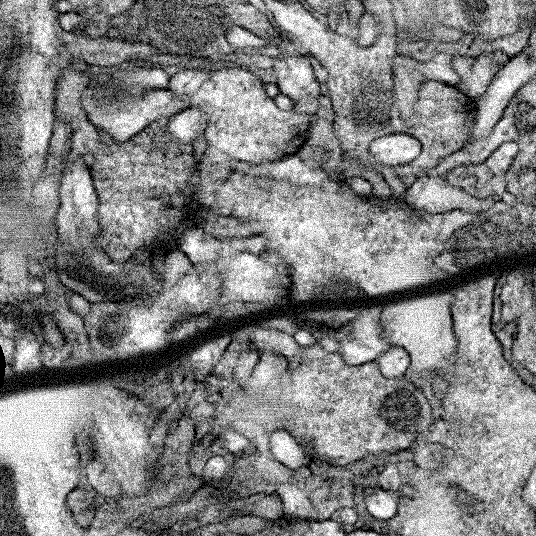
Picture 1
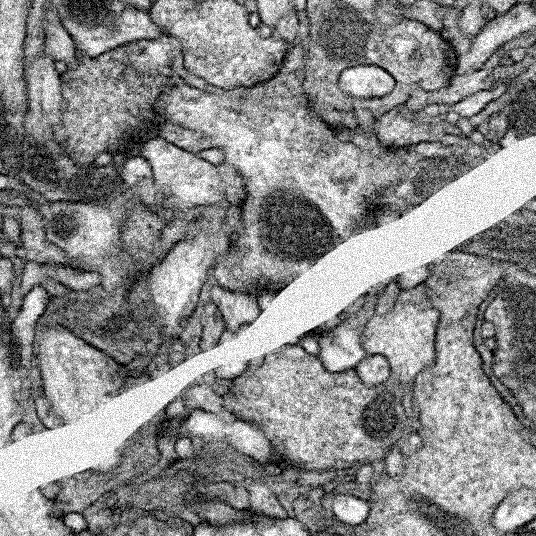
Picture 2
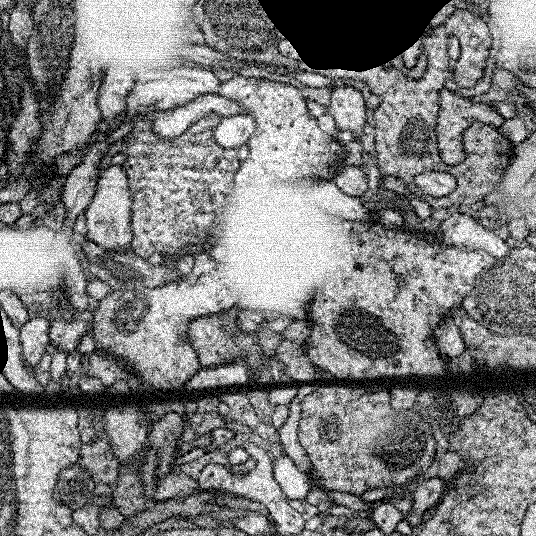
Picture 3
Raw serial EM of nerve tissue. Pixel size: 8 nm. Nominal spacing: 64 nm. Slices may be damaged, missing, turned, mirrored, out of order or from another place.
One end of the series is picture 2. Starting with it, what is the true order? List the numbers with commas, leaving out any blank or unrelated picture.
2, 1, 3

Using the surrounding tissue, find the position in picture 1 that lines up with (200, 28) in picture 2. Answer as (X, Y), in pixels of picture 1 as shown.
(217, 99)

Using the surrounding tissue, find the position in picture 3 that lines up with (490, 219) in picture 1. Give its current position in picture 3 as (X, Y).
(516, 264)

